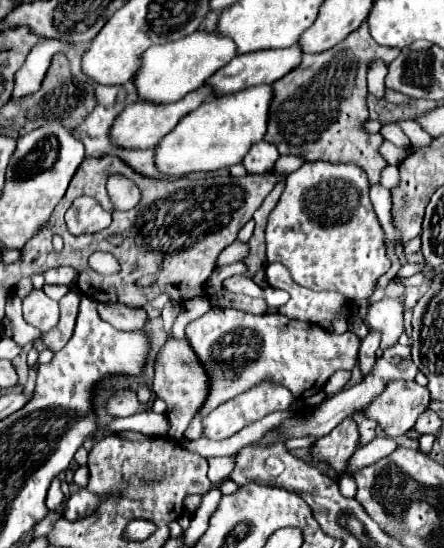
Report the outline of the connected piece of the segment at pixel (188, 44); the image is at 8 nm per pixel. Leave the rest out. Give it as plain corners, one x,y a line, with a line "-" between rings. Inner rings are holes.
201,29
179,41
151,47
147,49
147,53
143,53
143,67
135,75
139,97
155,103
175,103
183,99
187,93
199,89
215,71
227,65
235,55
237,47
233,39
217,31
201,31

